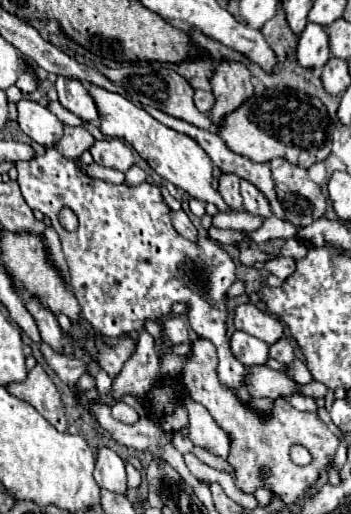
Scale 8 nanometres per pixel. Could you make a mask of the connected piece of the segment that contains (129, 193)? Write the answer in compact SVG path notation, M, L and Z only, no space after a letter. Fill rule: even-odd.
M49 148L43 156L17 162L19 170L19 186L25 202L33 210L41 210L53 224L55 232L61 238L63 254L69 264L71 272L71 288L73 294L81 306L81 316L103 336L121 338L129 332L141 332L145 328L147 320L161 320L165 316L171 316L171 306L175 302L187 302L189 304L189 324L191 328L201 336L215 344L219 354L219 366L217 376L223 386L227 386L243 404L251 402L251 396L245 386L245 366L233 358L229 350L229 340L225 336L227 332L227 290L235 282L235 264L229 258L225 250L221 250L215 242L211 242L205 234L199 236L199 242L185 240L171 224L171 208L165 204L161 188L153 184L139 184L139 186L127 186L127 184L111 184L105 180L97 180L81 172L77 160L69 160L57 150ZM67 206L71 208L79 218L79 228L75 232L67 232L59 220L59 210Z

